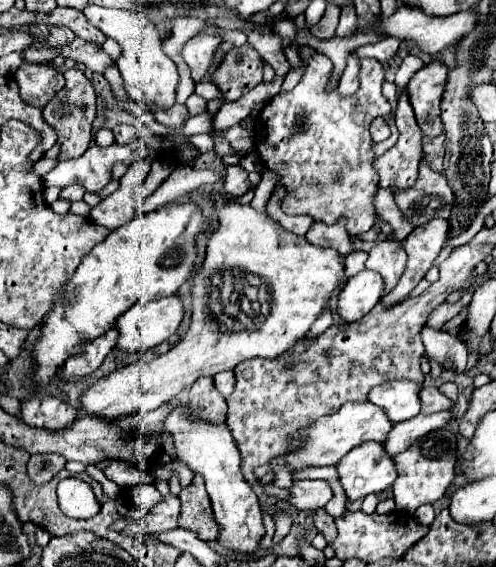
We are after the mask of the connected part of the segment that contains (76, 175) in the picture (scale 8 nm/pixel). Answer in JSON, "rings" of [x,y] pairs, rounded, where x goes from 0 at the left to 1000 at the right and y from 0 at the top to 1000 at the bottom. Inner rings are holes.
{"rings":[[[280,247],[280,250],[252,254],[252,257],[244,257],[244,254],[224,254],[224,257],[212,257],[212,261],[188,254],[159,282],[127,282],[127,286],[119,286],[103,303],[95,303],[95,307],[87,310],[87,328],[91,328],[91,332],[99,332],[99,328],[135,332],[135,328],[143,328],[147,321],[163,321],[175,339],[196,339],[196,335],[204,335],[208,328],[220,325],[224,293],[228,293],[232,286],[268,289],[268,286],[292,279],[292,275],[296,275],[296,261],[284,265],[284,247]]]}

